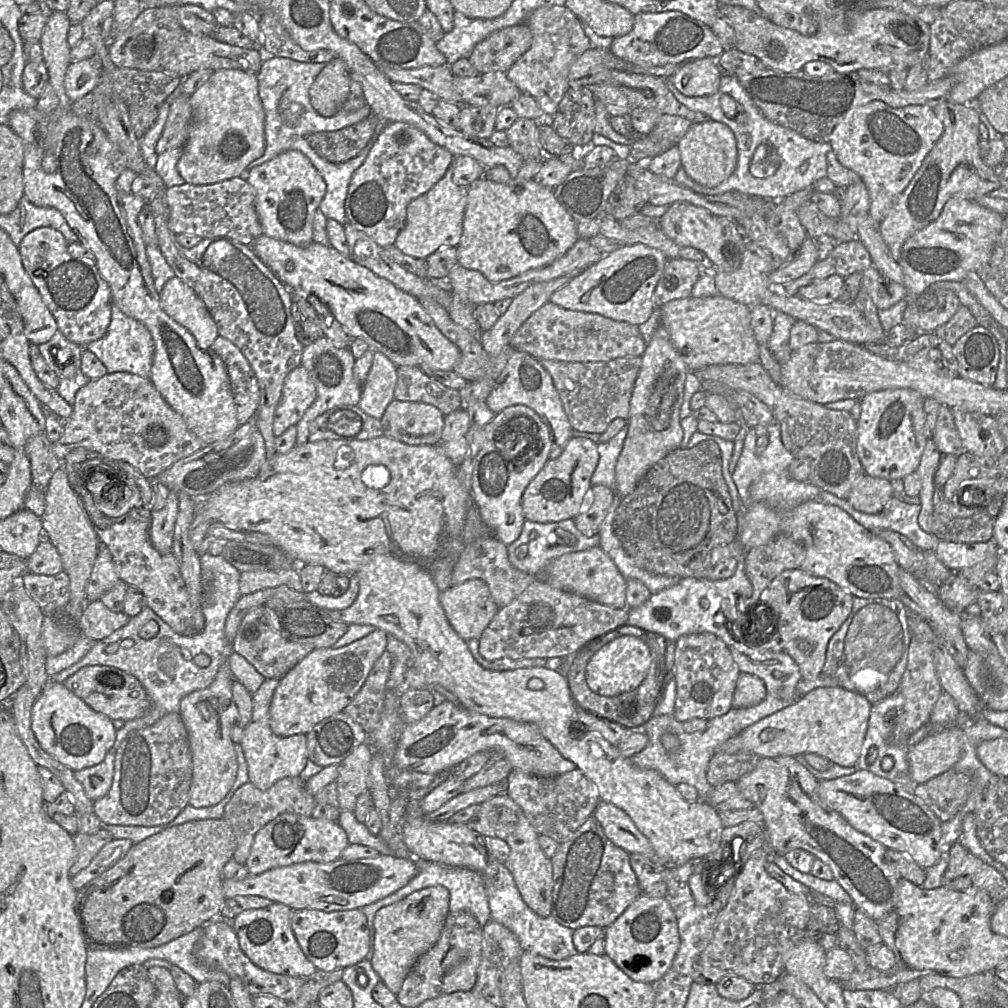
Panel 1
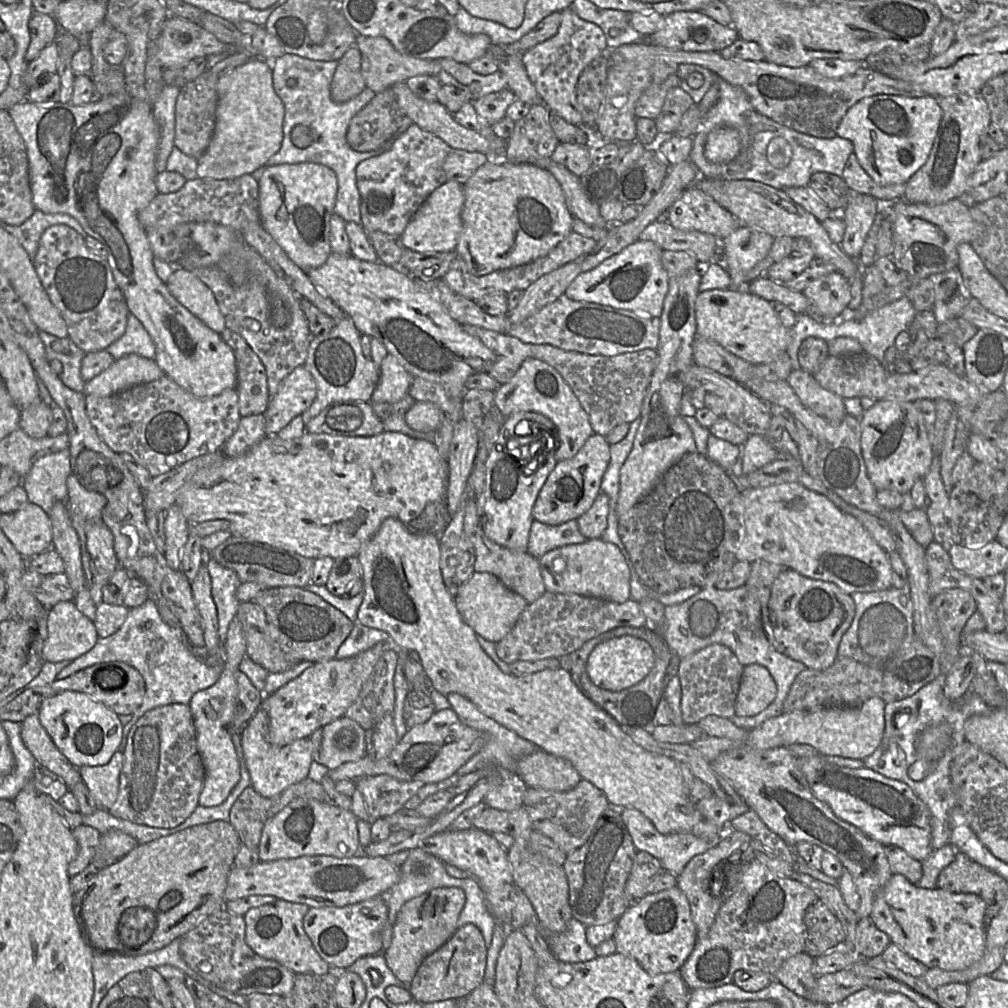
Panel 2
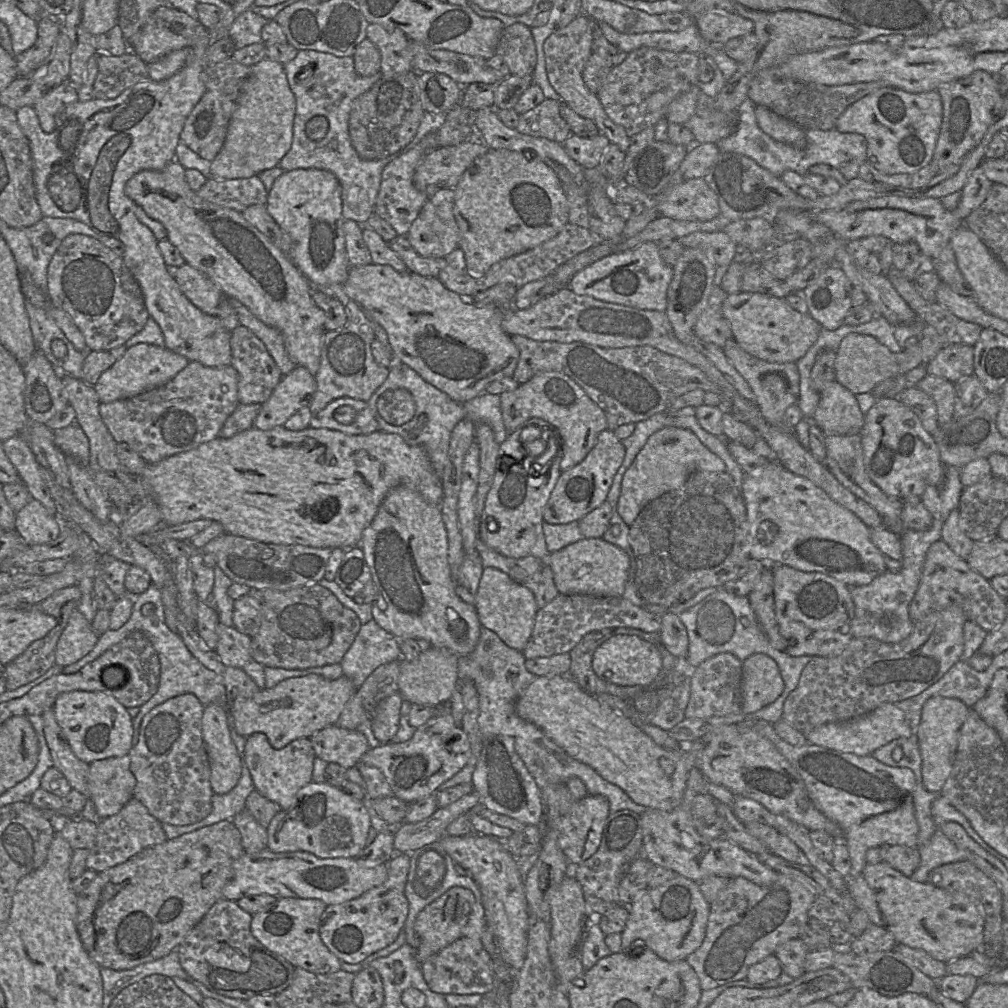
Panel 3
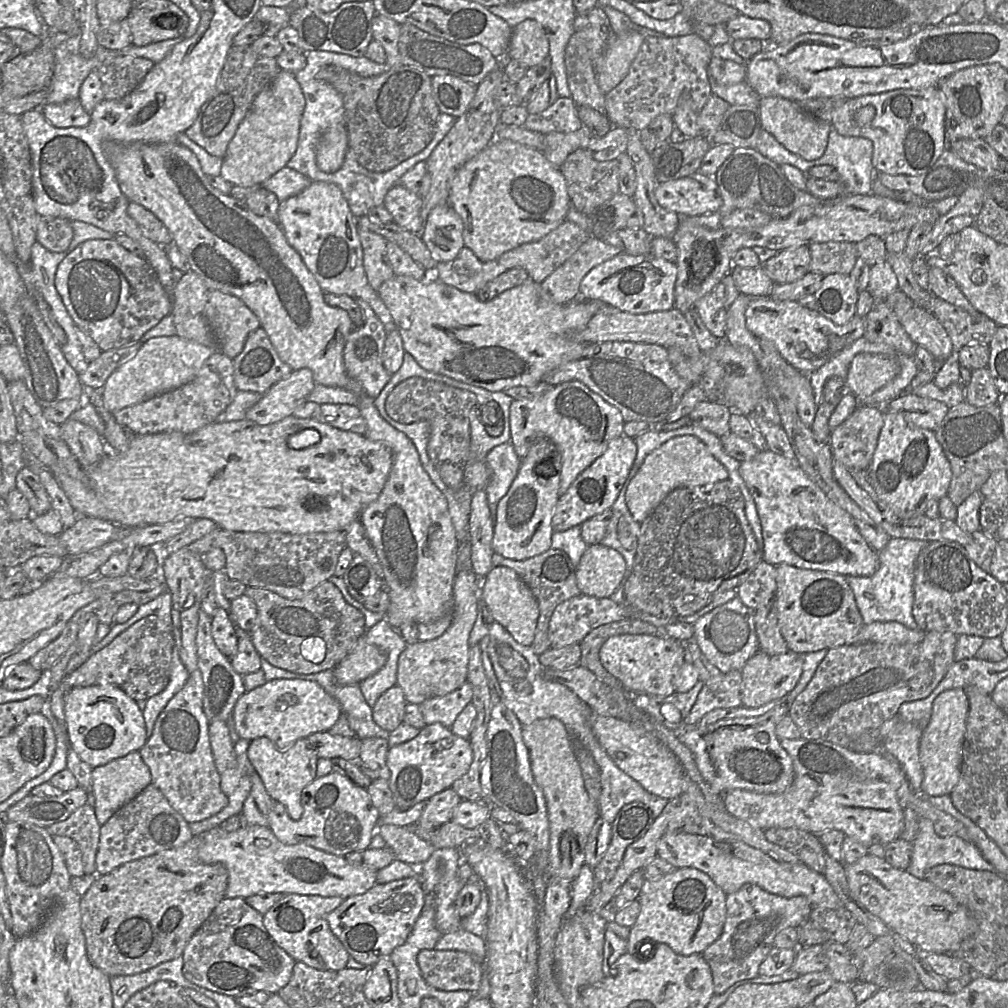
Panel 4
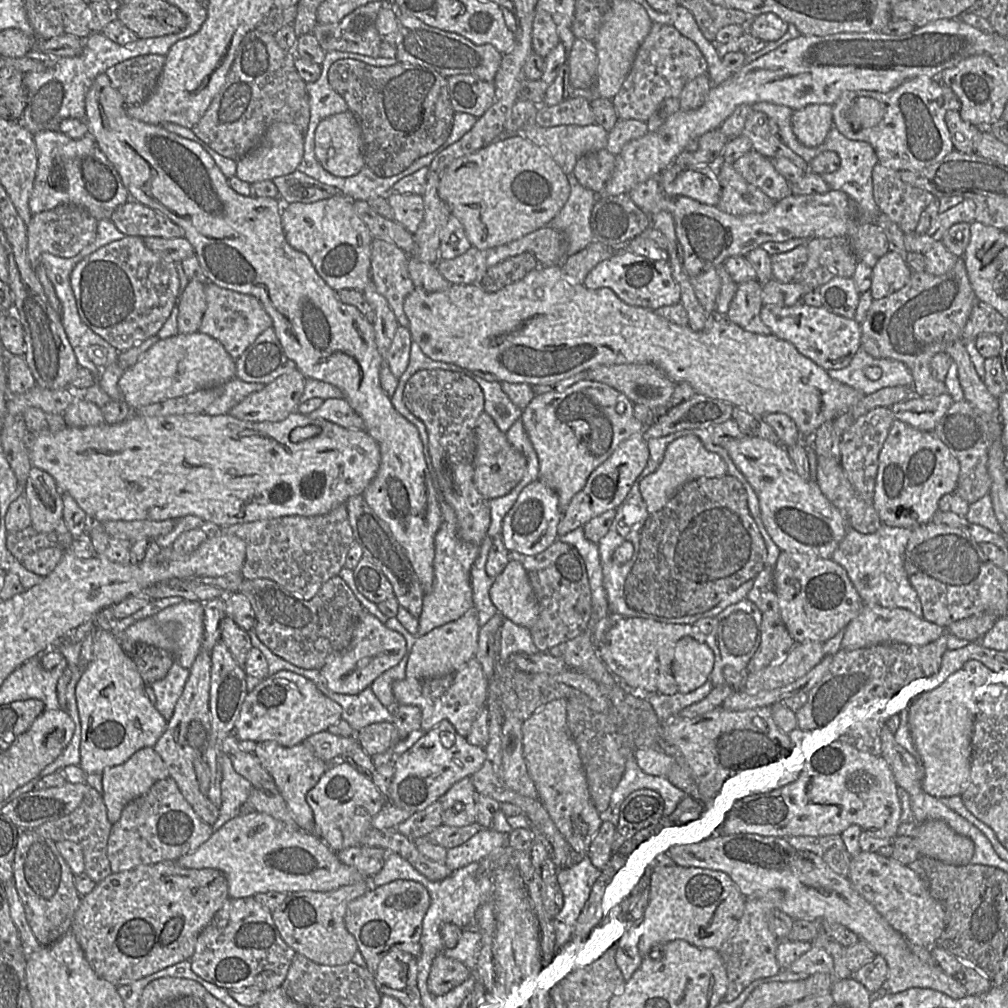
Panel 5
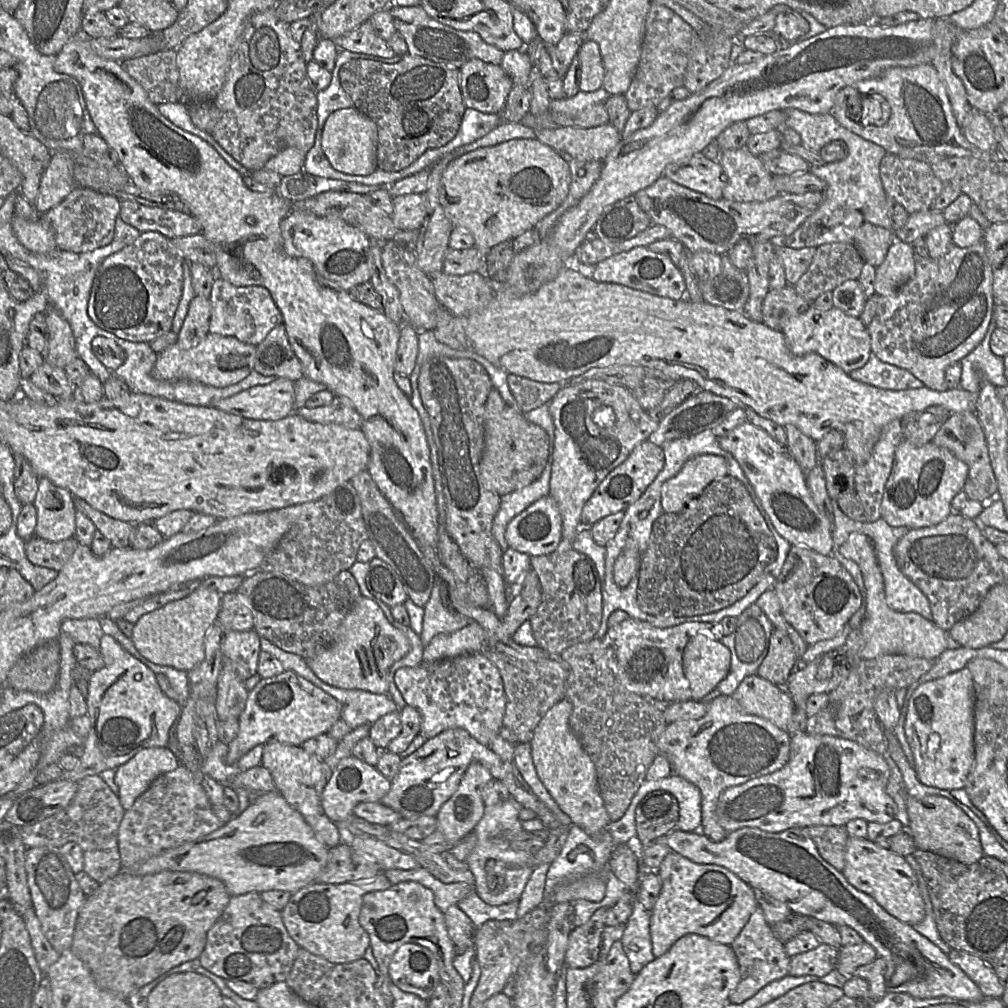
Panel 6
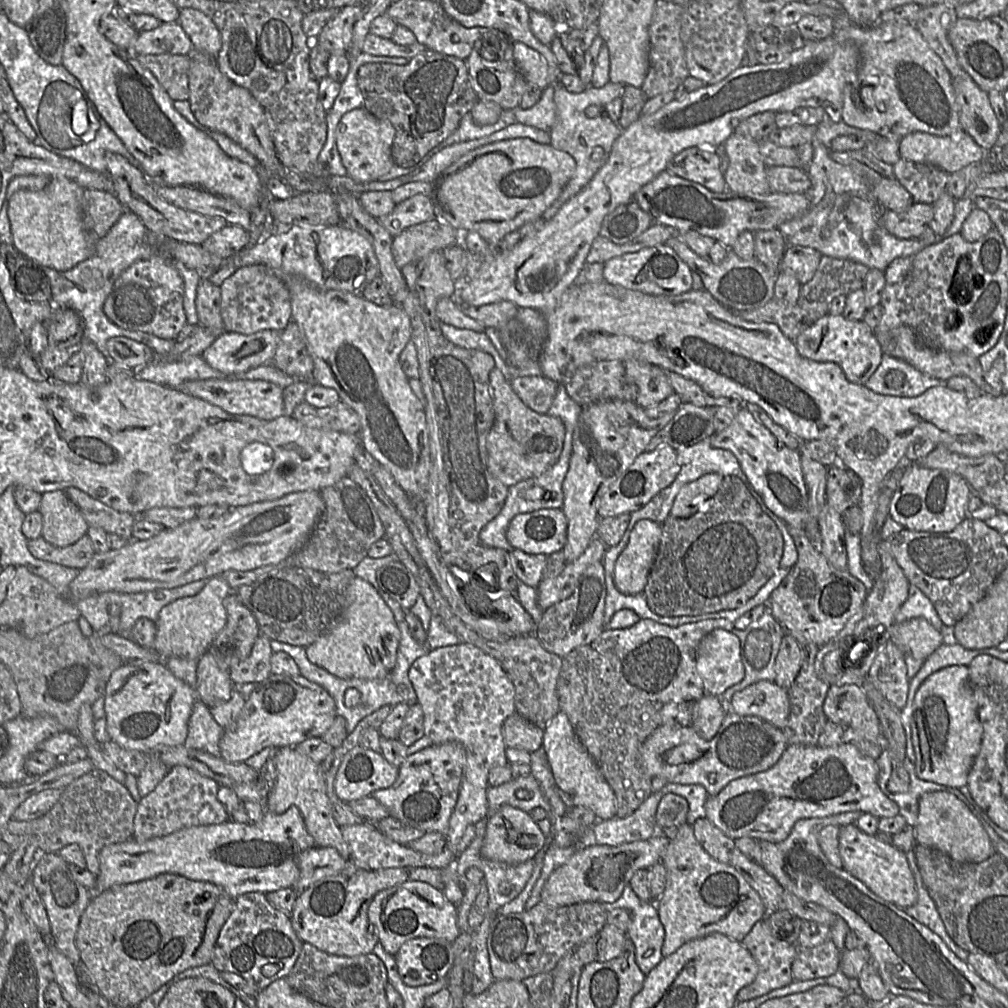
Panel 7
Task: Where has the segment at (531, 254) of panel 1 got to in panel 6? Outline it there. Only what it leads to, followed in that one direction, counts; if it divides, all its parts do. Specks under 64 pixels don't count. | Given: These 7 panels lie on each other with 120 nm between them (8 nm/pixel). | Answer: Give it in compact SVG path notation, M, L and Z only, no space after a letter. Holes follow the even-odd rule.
M534 139L509 141L467 152L452 160L441 177L440 203L454 227L472 234L477 249L489 251L501 242L512 240L558 208L566 199L571 170L566 159L551 147Z

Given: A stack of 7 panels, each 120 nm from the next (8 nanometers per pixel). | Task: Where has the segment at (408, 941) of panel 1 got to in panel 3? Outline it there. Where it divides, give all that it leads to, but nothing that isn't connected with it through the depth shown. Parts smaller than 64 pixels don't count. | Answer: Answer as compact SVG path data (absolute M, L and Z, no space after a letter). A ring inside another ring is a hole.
M452 887L419 912L414 929L420 938L416 952L421 963L462 936L462 929L467 923L474 902L475 897L471 890Z

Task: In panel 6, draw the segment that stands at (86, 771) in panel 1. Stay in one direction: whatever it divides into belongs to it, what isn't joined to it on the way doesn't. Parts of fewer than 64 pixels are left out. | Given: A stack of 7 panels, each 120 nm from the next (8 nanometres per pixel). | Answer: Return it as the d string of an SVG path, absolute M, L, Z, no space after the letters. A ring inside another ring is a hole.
M168 746L140 750L115 769L115 783L121 805L128 810L160 775L176 769L179 760Z

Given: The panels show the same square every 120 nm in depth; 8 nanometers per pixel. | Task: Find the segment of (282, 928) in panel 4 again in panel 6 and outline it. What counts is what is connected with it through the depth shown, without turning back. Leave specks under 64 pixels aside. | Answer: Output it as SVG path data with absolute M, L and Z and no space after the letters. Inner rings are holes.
M381 872L372 878L340 884L315 882L291 895L281 911L283 923L300 948L332 963L349 963L363 958L370 946L369 934L359 923L365 894L386 890L392 883Z

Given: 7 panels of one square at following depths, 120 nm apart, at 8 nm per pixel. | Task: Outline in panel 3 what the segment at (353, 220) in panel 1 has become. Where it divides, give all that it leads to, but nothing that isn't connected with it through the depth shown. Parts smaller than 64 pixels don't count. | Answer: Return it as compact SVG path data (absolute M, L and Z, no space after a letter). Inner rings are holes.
M436 133L426 135L415 147L389 162L382 171L381 184L375 202L374 213L387 221L398 235L406 235L428 196L413 182L415 169L427 152L438 148Z

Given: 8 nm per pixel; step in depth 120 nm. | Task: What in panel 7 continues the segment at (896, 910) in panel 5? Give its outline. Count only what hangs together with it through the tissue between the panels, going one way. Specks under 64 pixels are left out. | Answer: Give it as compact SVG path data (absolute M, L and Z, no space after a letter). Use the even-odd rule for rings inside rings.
M848 824L839 830L839 853L843 869L867 886L881 899L900 909L913 906L917 891L913 874L910 871L906 854L892 844L879 841L875 836L860 830L856 824Z

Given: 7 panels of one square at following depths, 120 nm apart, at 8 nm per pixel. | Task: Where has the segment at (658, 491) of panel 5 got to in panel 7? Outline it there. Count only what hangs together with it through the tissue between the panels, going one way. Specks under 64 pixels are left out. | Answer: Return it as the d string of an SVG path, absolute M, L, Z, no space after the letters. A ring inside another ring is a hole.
M708 473L684 485L675 497L670 516L689 518L699 514L698 509L714 497L723 478L721 474Z

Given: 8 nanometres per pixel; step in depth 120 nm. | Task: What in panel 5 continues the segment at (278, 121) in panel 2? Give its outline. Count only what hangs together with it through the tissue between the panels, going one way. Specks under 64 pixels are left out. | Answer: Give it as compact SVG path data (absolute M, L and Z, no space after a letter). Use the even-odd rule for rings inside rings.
M276 122L268 127L259 145L237 161L235 176L249 184L273 180L296 171L303 154L304 133L292 123Z

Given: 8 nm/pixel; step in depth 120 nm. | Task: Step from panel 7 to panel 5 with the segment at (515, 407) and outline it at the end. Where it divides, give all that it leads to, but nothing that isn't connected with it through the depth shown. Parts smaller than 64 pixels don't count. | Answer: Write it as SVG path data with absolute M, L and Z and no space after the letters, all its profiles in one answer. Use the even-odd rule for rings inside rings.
M485 411L476 420L475 441L473 480L477 490L487 499L507 495L520 483L526 472L525 456L509 443L506 433L499 429Z

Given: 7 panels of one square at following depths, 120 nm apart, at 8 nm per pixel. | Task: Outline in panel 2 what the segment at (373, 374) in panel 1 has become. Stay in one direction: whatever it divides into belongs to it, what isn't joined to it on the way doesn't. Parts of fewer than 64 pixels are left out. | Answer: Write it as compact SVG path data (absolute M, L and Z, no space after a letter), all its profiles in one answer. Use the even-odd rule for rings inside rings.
M390 353L383 359L379 368L380 378L370 403L396 403L400 401L408 394L413 376Z

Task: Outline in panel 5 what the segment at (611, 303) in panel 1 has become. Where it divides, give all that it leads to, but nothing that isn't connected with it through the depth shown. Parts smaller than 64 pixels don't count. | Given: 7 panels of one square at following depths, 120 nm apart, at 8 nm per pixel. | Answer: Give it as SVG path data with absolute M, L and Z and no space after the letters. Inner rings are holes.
M630 251L614 253L610 258L597 264L583 282L589 289L610 288L625 303L656 310L680 303L680 286L672 276L667 260L650 260Z

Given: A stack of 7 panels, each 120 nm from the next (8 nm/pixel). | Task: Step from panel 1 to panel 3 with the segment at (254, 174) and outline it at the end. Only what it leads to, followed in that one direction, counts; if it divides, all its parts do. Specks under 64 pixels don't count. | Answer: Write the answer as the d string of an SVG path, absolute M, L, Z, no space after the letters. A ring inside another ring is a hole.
M308 168L284 171L268 191L266 208L268 213L290 239L290 259L308 278L314 288L335 296L346 303L350 300L343 291L351 267L346 249L343 231L341 185L337 177L328 170Z

